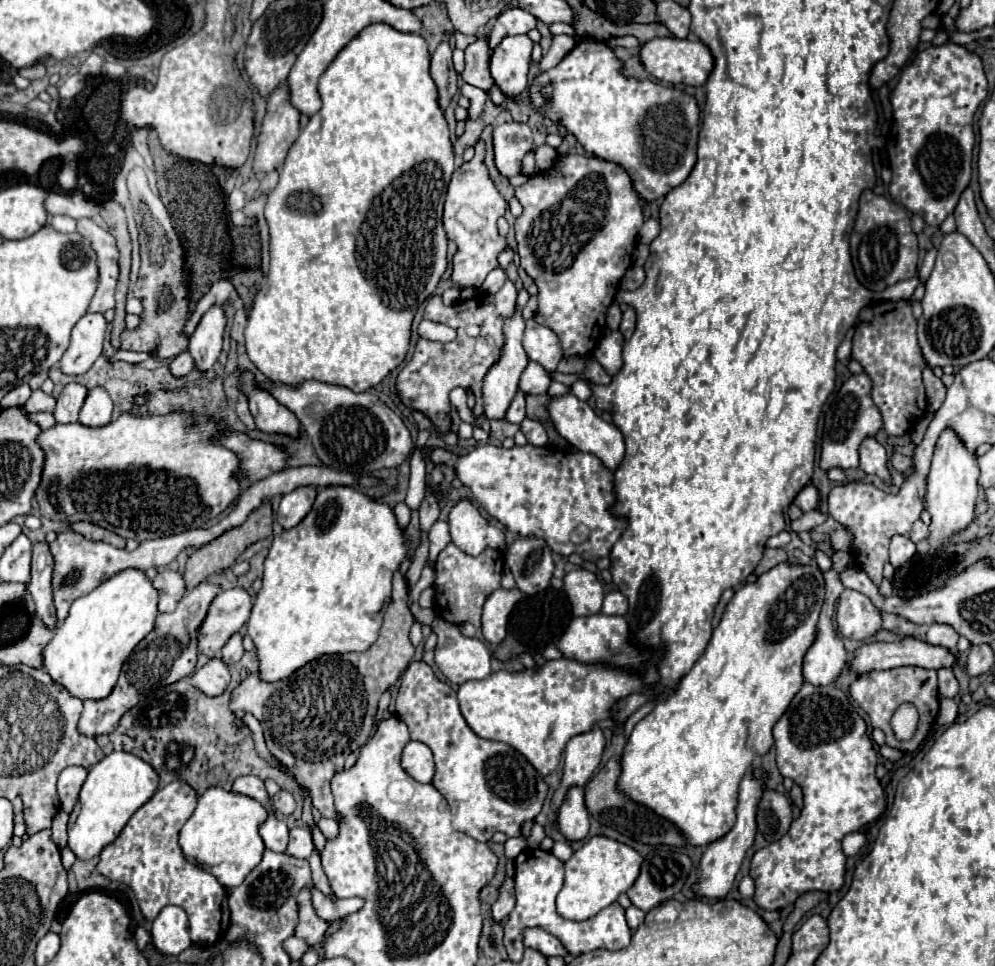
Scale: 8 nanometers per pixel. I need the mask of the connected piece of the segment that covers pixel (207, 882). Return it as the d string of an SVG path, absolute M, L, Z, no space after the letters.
M183 780L155 790L153 798L131 816L115 842L103 848L97 870L111 880L131 886L147 920L153 920L167 904L181 906L191 922L193 944L209 946L225 936L229 928L229 906L227 890L213 874L189 862L177 842L179 830L191 818L195 806L197 792Z

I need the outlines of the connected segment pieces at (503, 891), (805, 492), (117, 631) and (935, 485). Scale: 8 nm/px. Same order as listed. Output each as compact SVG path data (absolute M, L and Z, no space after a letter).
M505 876L501 888L499 888L499 898L497 902L493 904L491 912L493 912L493 918L495 922L501 922L515 906L515 896L513 896L513 878L511 876Z
M813 484L805 486L805 488L803 488L803 490L797 494L795 504L797 504L797 506L803 510L803 512L813 510L813 508L817 506L817 488L815 488Z
M127 568L71 604L69 616L43 648L43 668L71 696L103 700L113 692L121 666L133 648L153 630L157 614L157 590L151 580L143 570Z
M945 428L945 432L941 432L941 436L937 438L933 462L927 476L927 512L933 518L929 526L931 530L929 540L931 540L931 550L935 554L943 548L945 538L949 538L951 534L959 530L965 530L969 522L973 520L973 508L975 508L977 490L979 490L977 480L979 480L979 468L977 468L975 454L969 452L965 444L961 444L961 438L957 436L957 432L953 432L951 428Z

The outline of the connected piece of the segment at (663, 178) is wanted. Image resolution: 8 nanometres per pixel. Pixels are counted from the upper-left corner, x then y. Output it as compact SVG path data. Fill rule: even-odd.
M583 36L577 42L577 46L555 68L543 72L535 80L535 84L529 88L529 96L535 110L541 110L551 120L563 120L563 126L567 128L567 132L575 134L575 138L583 144L587 154L621 164L629 172L637 194L647 200L655 200L659 196L665 196L675 186L679 186L695 166L699 108L691 94L655 84L651 80L625 78L619 72L619 68L621 68L621 62L615 58L613 50L607 44ZM549 82L553 84L551 102L547 102L545 96L541 94L541 86Z

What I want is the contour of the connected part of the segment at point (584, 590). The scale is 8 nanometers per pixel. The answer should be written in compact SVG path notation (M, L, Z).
M583 568L571 570L563 578L563 590L573 606L573 616L591 616L601 612L605 592L593 572Z

